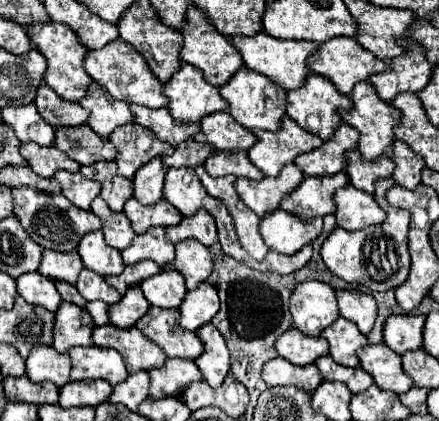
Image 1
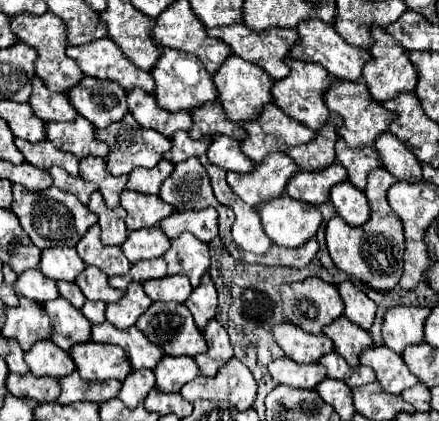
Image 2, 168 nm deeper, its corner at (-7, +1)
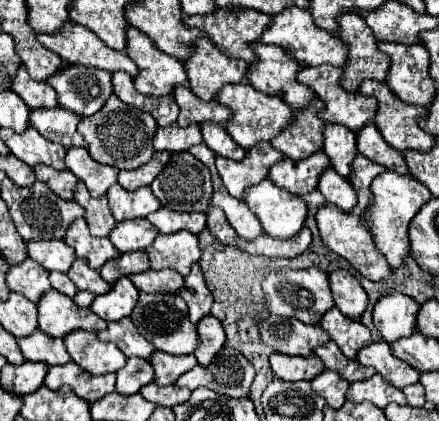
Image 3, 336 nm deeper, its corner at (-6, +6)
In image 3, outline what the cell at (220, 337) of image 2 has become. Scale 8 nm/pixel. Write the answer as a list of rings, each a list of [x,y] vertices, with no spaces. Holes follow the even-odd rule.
[[[206,315],[196,325],[196,329],[198,329],[200,339],[198,339],[198,349],[194,351],[194,355],[198,363],[206,367],[212,363],[212,359],[224,345],[224,329],[222,329],[222,323],[214,315]]]

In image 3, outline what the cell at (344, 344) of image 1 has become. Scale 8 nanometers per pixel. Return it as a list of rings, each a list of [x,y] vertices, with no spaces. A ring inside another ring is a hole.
[[[336,307],[328,309],[328,313],[322,315],[320,327],[324,331],[328,331],[330,339],[340,347],[340,351],[348,359],[354,359],[358,349],[372,343],[370,329],[366,325],[362,325],[360,321],[356,321],[356,319],[344,317]]]

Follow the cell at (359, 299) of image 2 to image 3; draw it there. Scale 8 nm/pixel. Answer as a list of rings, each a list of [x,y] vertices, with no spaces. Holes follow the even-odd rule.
[[[344,269],[332,271],[328,275],[330,281],[330,291],[334,297],[336,307],[350,319],[360,319],[360,315],[364,313],[366,305],[368,305],[368,297],[366,291],[362,289],[362,285]]]

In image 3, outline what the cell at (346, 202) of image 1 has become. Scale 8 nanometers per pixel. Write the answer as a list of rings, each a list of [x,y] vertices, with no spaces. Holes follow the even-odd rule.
[[[328,167],[328,169],[324,171],[324,175],[320,177],[318,191],[326,197],[328,203],[336,205],[336,207],[342,209],[342,211],[352,209],[354,203],[356,203],[356,193],[354,193],[350,181],[344,179],[342,175],[338,175],[332,167]]]

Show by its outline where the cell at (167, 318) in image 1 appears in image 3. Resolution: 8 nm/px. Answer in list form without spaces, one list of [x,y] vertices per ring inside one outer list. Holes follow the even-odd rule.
[[[140,293],[130,321],[158,351],[172,355],[188,355],[198,345],[196,325],[188,319],[186,301],[182,301],[182,297],[174,293]]]

